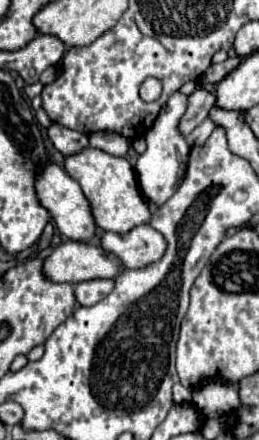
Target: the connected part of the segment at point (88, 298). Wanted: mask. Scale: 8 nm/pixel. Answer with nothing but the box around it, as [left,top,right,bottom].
[74,279,114,305]

